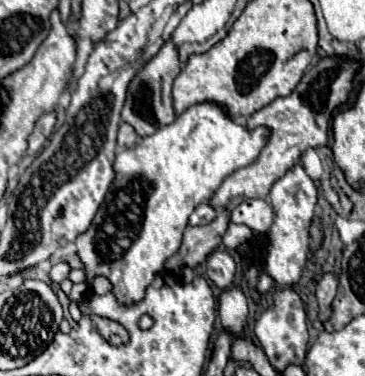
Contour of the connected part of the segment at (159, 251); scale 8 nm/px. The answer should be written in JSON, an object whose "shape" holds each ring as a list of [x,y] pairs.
{"shape":[[[198,103],[188,111],[176,117],[174,123],[158,129],[154,135],[144,137],[136,147],[124,149],[116,155],[114,171],[116,179],[98,209],[90,229],[76,239],[78,257],[84,265],[86,281],[72,287],[70,299],[84,299],[96,277],[106,277],[112,283],[112,293],[122,305],[132,305],[144,299],[146,289],[154,281],[154,277],[164,269],[166,259],[170,259],[182,241],[182,231],[188,225],[188,217],[196,205],[206,203],[210,195],[220,187],[220,183],[240,167],[256,161],[260,149],[264,147],[268,131],[258,127],[248,131],[244,125],[234,123],[222,107],[216,103]]]}

